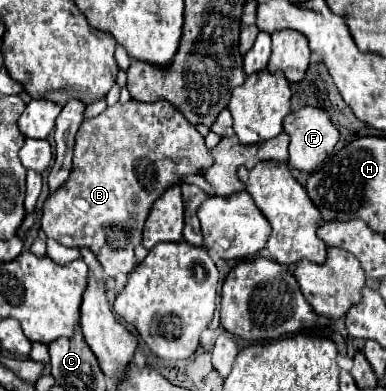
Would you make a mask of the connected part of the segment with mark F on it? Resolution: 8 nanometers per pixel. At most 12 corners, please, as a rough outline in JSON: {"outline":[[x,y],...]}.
{"outline":[[327,111],[289,113],[289,165],[311,173],[335,149]]}

